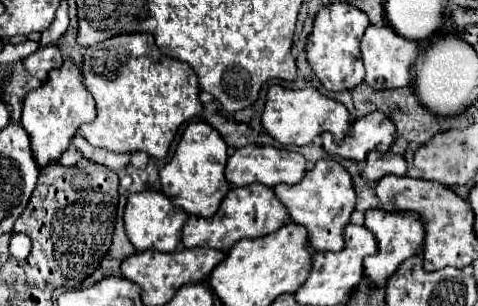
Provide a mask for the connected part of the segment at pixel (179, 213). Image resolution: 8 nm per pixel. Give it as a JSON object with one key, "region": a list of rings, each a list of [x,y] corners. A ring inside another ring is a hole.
{"region":[[[136,192],[128,196],[126,208],[124,208],[124,230],[128,240],[136,250],[160,250],[160,252],[172,252],[180,246],[180,226],[184,226],[188,214],[182,208],[176,208],[168,196],[162,192]]]}

